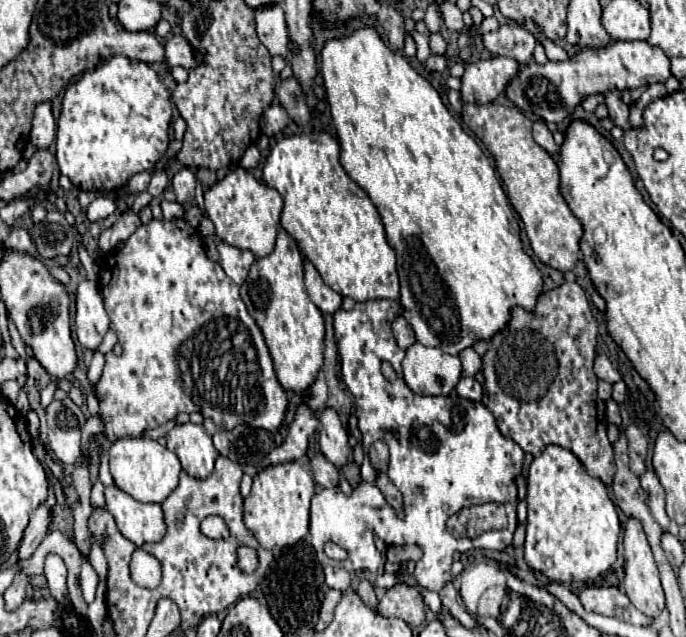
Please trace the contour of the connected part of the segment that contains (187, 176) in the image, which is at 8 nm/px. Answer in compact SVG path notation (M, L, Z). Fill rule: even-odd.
M180 169L174 179L172 179L172 185L174 185L174 193L176 193L176 201L180 205L184 203L192 203L194 201L194 189L196 189L196 177L194 177L194 171L190 169Z

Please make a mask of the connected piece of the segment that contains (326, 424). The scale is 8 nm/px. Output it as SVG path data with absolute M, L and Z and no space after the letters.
M324 409L320 413L318 445L320 445L320 451L336 469L342 469L352 461L352 449L348 447L348 433L342 427L334 409Z

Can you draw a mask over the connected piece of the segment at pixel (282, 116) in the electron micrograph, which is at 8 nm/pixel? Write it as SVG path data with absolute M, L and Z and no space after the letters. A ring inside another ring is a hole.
M278 103L270 105L270 107L264 111L262 117L262 132L268 137L280 133L280 131L288 125L288 115L286 115L286 111L284 111Z

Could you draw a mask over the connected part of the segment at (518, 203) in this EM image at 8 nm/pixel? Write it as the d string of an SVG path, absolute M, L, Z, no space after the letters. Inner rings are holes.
M464 103L462 121L476 133L496 161L496 169L506 187L506 195L524 223L534 255L548 267L562 273L570 271L580 259L582 225L572 215L560 193L560 175L556 161L532 139L532 121L516 107L500 103Z

